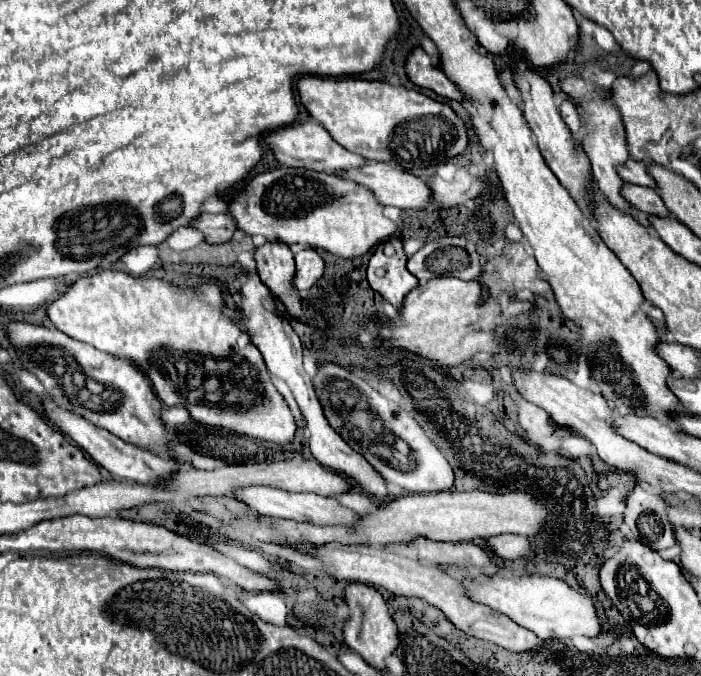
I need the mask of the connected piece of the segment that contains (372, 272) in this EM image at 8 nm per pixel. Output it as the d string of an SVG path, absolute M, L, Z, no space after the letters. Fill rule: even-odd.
M390 238L376 246L368 264L370 286L390 304L394 304L396 310L400 310L404 296L418 284L418 280L408 272L406 260L408 256L404 252L402 240Z

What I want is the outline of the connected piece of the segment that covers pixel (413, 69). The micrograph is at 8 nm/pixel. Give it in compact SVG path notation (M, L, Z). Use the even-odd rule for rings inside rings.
M414 48L406 58L406 76L420 88L432 90L450 100L462 100L460 90L444 76L438 66L438 58L424 52L424 48Z

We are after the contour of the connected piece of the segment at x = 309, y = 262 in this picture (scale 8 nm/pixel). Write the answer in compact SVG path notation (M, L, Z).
M304 248L294 258L296 258L296 276L292 284L298 292L306 292L320 280L324 272L324 262L314 248Z

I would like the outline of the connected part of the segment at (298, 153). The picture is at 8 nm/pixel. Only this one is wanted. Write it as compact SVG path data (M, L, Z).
M312 118L310 120L298 120L294 124L284 126L284 128L266 132L264 142L268 144L268 148L272 150L274 158L280 164L292 166L292 168L306 168L306 170L332 174L340 168L358 168L360 164L366 164L366 160L362 156L356 156L356 154L348 152L346 148L342 148L340 144L336 144L332 140L332 136L328 136L328 132L324 132L324 128Z

